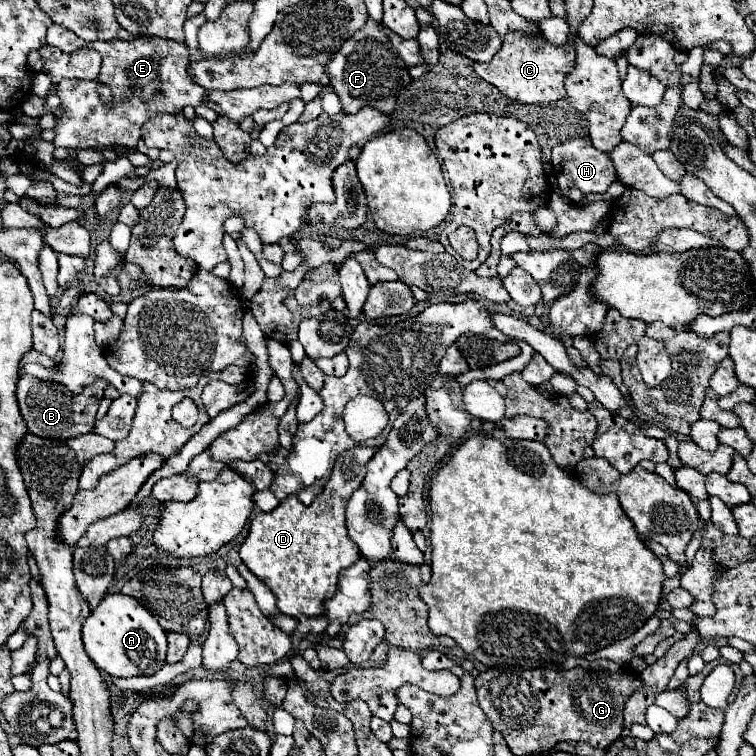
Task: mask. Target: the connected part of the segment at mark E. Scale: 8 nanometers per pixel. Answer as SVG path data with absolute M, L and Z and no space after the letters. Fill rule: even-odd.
M51 24L47 30L47 44L57 46L63 52L77 48L95 48L103 56L103 66L97 82L63 80L57 84L57 96L65 114L57 118L55 146L63 148L93 148L93 146L127 146L135 148L141 138L141 126L153 114L175 114L189 106L205 104L205 90L191 82L187 64L189 52L185 44L173 40L109 40L109 42L85 42L63 26ZM93 84L107 84L113 92L113 106L105 106L99 94L93 94Z

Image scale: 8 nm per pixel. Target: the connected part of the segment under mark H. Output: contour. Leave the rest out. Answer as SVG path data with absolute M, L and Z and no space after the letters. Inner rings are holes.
M575 138L569 142L557 144L553 148L551 164L555 170L555 178L559 182L561 194L567 200L571 200L573 204L581 204L587 194L605 192L617 180L617 178L613 178L613 164L609 162L609 156L605 152L597 150L589 138ZM559 164L561 164L561 172L559 172Z

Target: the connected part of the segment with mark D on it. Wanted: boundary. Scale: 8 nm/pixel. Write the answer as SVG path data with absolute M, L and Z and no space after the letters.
M355 446L353 450L339 454L331 478L311 506L301 504L299 498L291 494L281 500L275 510L261 512L251 520L249 536L239 552L243 564L275 594L279 612L287 616L321 616L325 598L331 598L337 592L339 572L359 560L357 544L347 534L345 506L347 498L361 486L367 474L365 464L375 450L377 448Z

